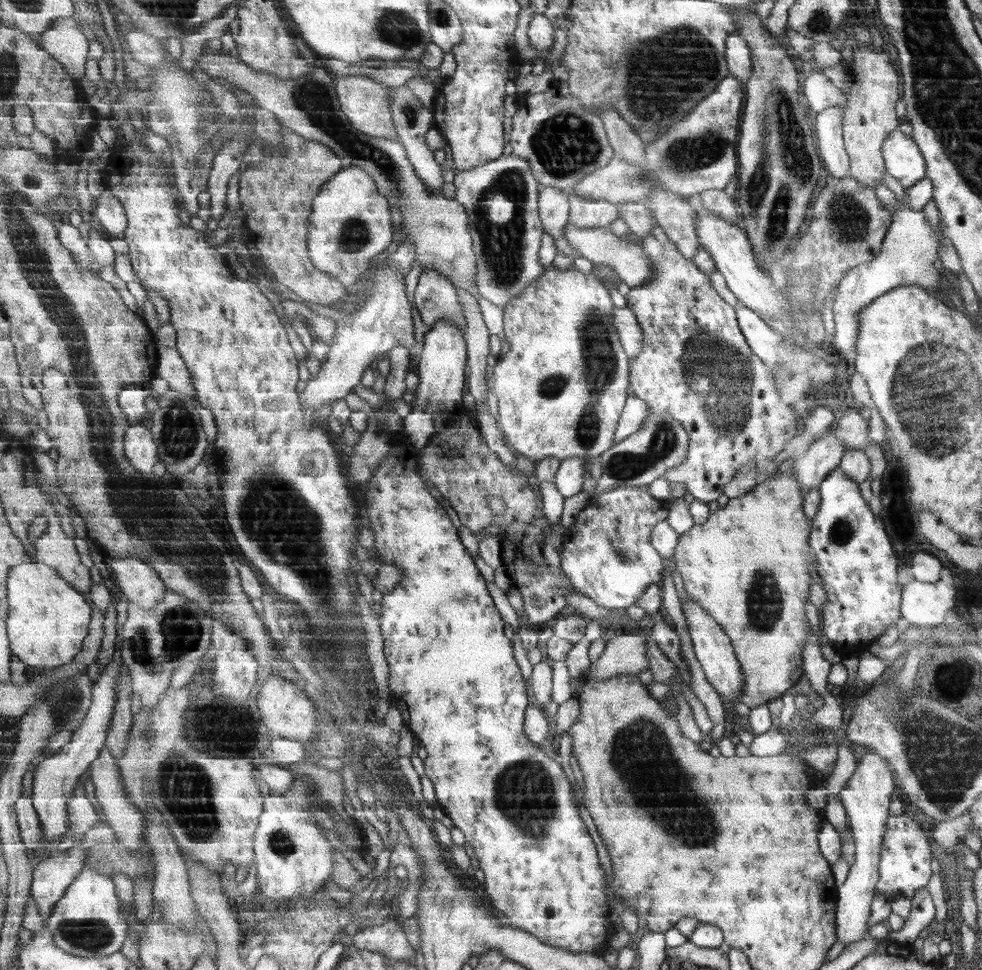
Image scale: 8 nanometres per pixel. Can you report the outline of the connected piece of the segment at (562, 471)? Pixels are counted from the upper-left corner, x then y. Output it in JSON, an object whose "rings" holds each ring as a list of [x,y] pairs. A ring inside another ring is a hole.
{"rings":[[[573,456],[561,462],[557,477],[554,479],[559,492],[565,499],[583,492],[588,476],[585,459]]]}

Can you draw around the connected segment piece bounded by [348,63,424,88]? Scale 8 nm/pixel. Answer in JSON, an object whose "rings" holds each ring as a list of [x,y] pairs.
{"rings":[[[358,63],[349,66],[349,75],[363,75],[371,77],[389,88],[403,87],[407,82],[411,82],[415,76],[424,76],[424,68],[420,63],[416,67],[403,67],[395,65],[394,67],[367,67]]]}

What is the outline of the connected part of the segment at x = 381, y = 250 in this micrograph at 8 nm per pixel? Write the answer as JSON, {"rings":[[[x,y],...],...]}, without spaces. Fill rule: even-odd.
{"rings":[[[361,167],[344,168],[330,178],[314,200],[315,212],[311,216],[308,247],[314,265],[321,271],[334,276],[350,290],[357,289],[357,280],[361,272],[367,273],[371,260],[382,258],[393,244],[393,208],[386,196],[378,191],[378,184]]]}

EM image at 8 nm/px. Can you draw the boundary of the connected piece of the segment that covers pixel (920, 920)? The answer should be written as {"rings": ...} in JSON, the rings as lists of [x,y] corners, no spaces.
{"rings":[[[925,887],[918,888],[910,898],[909,917],[899,931],[890,931],[887,937],[894,942],[910,945],[925,928],[934,924],[934,906]]]}

